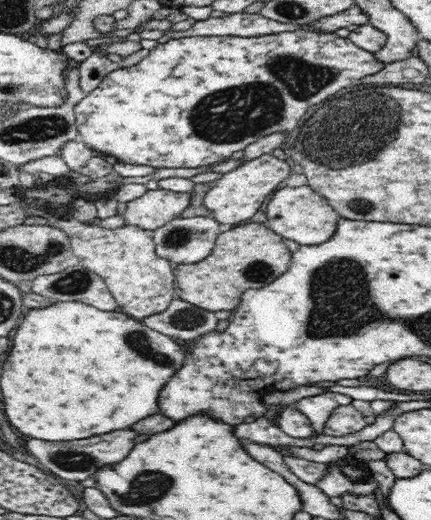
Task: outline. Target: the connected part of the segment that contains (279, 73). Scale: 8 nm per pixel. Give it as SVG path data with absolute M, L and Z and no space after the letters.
M296 29L294 31L283 31L282 33L278 34L270 34L270 35L256 35L256 37L236 37L236 36L194 36L194 37L185 37L180 39L171 39L167 43L158 44L154 49L150 50L150 54L142 59L136 65L124 68L124 69L116 69L111 73L106 75L103 83L100 83L98 89L94 89L94 92L90 93L90 95L85 95L82 98L82 101L75 105L74 112L75 112L75 124L78 128L79 138L87 147L90 147L92 150L96 150L102 152L102 154L110 157L114 156L118 162L128 163L132 165L148 165L150 167L176 167L176 169L180 169L180 167L186 167L186 169L190 168L198 168L198 167L210 167L211 165L215 165L218 163L222 163L223 161L228 160L228 157L232 156L234 153L243 151L248 145L252 143L256 143L258 139L262 139L262 137L268 137L268 135L274 135L273 133L280 132L281 135L288 135L301 118L307 113L308 109L311 106L319 104L321 102L325 102L326 100L330 99L332 95L340 94L340 90L344 88L348 88L354 85L359 84L359 81L364 79L364 77L370 77L370 75L376 75L379 71L382 71L385 68L386 63L382 63L379 59L376 59L375 54L370 53L352 43L349 38L342 38L334 33L328 32L318 32L314 30L306 30L306 29Z

